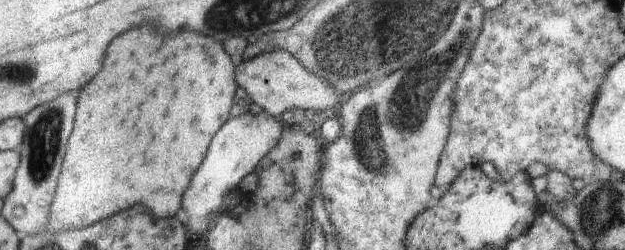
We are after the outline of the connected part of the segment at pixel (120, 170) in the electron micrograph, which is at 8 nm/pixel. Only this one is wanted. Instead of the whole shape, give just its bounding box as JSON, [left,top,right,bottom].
[47,27,234,229]

